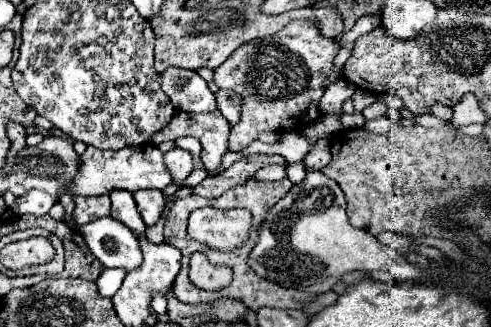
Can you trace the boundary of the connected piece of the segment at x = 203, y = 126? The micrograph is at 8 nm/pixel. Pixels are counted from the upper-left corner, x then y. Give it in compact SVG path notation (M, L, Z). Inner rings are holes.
M215 110L215 114L175 112L173 120L163 130L159 130L151 136L151 142L161 144L165 140L193 136L203 146L201 158L203 158L205 168L215 170L221 166L221 156L227 152L229 130L231 130L231 126L219 110Z

